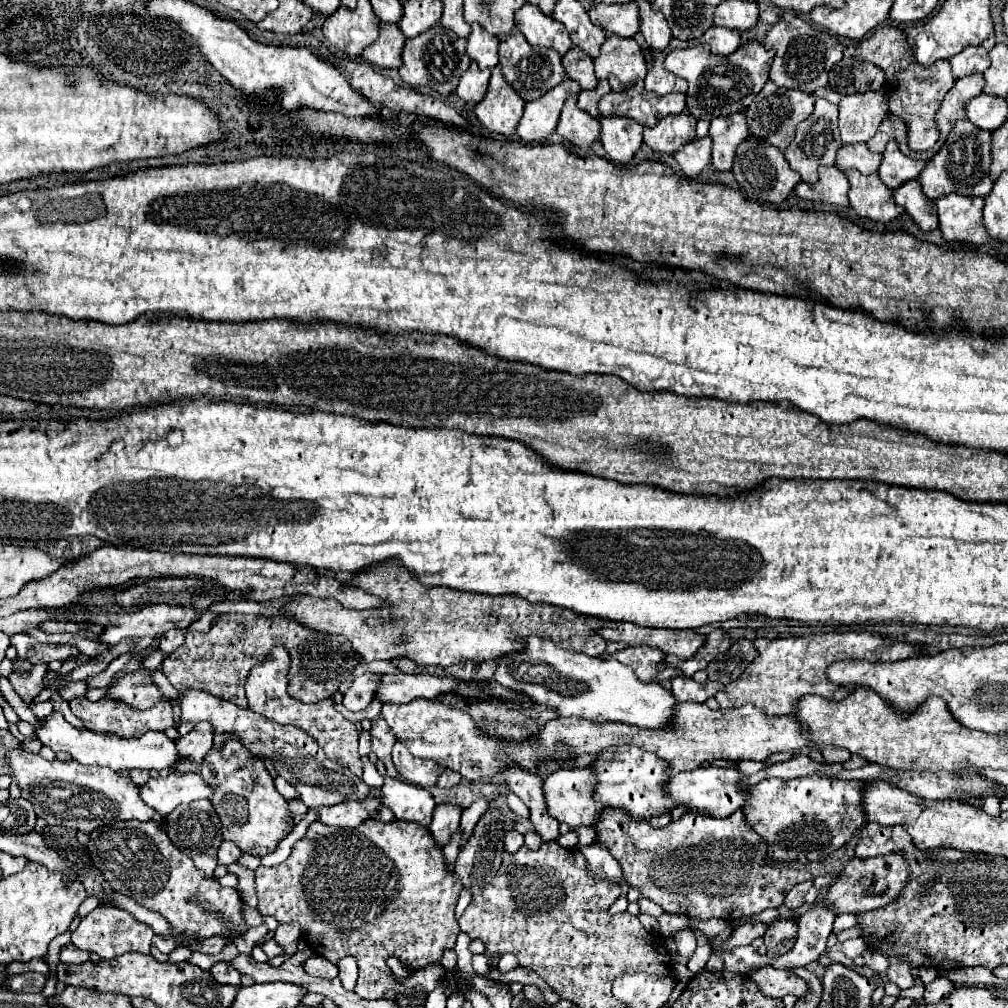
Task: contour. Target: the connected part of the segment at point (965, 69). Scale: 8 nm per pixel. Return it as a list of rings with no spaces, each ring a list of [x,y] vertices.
[[[981,45],[979,47],[967,47],[965,51],[957,53],[949,61],[951,61],[951,69],[953,69],[955,79],[975,75],[975,73],[985,73],[989,67],[987,49]]]

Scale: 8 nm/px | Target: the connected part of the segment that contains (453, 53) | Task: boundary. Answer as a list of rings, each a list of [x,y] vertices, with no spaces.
[[[433,25],[427,31],[419,33],[413,39],[407,39],[405,49],[403,49],[403,65],[399,67],[399,75],[401,79],[411,85],[411,87],[427,87],[443,97],[447,97],[449,93],[455,91],[461,75],[467,71],[471,59],[465,51],[467,39],[457,37],[453,31],[445,29],[443,25]]]

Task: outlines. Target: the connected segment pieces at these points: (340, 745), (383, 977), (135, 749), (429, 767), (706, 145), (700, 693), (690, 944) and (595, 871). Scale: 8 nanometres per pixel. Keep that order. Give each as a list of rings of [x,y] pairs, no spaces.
[[[277,645],[271,649],[265,661],[255,665],[247,677],[245,693],[249,701],[249,709],[255,713],[261,713],[269,717],[271,721],[279,725],[293,725],[303,729],[307,735],[311,735],[317,745],[325,751],[329,759],[333,759],[337,765],[347,767],[355,777],[361,779],[363,767],[358,753],[358,731],[351,721],[347,721],[341,713],[335,711],[333,699],[325,699],[313,705],[305,705],[301,701],[295,701],[287,695],[287,673],[289,670],[289,654],[285,647]]]
[[[369,819],[369,823],[361,827],[341,829],[315,821],[305,837],[293,845],[287,861],[277,867],[259,867],[255,873],[259,913],[271,915],[279,923],[299,923],[301,929],[307,931],[305,941],[309,949],[331,963],[339,963],[347,955],[355,957],[359,963],[355,993],[361,999],[381,999],[385,991],[395,991],[397,1003],[424,1006],[428,993],[418,988],[406,989],[393,981],[393,973],[385,961],[389,955],[395,955],[415,967],[439,963],[443,951],[453,949],[459,935],[455,905],[463,885],[447,867],[443,847],[433,839],[427,827],[411,821],[383,823]]]
[[[53,713],[49,719],[41,721],[41,727],[35,729],[39,741],[47,747],[51,747],[55,753],[57,751],[67,751],[73,759],[77,759],[83,765],[105,765],[111,767],[115,771],[119,769],[173,769],[179,763],[179,753],[175,749],[175,743],[159,731],[147,731],[141,737],[135,739],[121,739],[115,735],[103,735],[103,733],[95,733],[89,729],[77,729],[71,723],[67,723],[63,719],[63,715]]]
[[[395,743],[393,745],[393,763],[397,767],[397,771],[401,773],[401,777],[413,785],[419,787],[431,787],[437,783],[437,777],[443,773],[445,767],[441,767],[439,763],[433,763],[429,759],[417,759],[409,753],[409,749],[403,743]]]
[[[695,137],[693,141],[689,141],[683,149],[679,149],[675,155],[675,161],[681,165],[683,173],[693,179],[697,177],[703,167],[711,161],[711,139],[709,137]]]
[[[673,677],[671,679],[671,691],[675,695],[675,699],[681,703],[681,701],[695,701],[695,703],[705,703],[711,696],[710,690],[715,693],[723,688],[723,685],[719,682],[713,682],[713,684],[701,684],[693,681],[691,677]]]
[[[683,929],[683,931],[675,933],[671,939],[675,941],[679,955],[685,957],[685,959],[691,959],[691,955],[695,951],[695,935],[693,935],[693,931],[691,929]]]
[[[593,843],[593,845],[577,845],[577,849],[585,855],[591,875],[607,877],[607,879],[613,879],[615,883],[623,879],[623,871],[621,871],[621,867],[617,867],[617,861],[613,859],[613,855],[609,853],[607,847]]]

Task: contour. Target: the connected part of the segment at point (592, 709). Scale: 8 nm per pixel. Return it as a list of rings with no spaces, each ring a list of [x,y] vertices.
[[[529,637],[525,639],[527,647],[521,651],[521,655],[505,655],[505,659],[499,659],[499,667],[495,671],[497,683],[515,691],[521,691],[529,695],[531,699],[537,699],[537,703],[553,703],[561,711],[561,717],[585,717],[591,721],[619,721],[627,725],[635,725],[641,729],[665,729],[673,721],[673,709],[675,699],[671,691],[665,691],[661,683],[643,683],[637,679],[635,671],[617,659],[599,659],[589,657],[585,653],[569,651],[553,643],[549,637]]]

